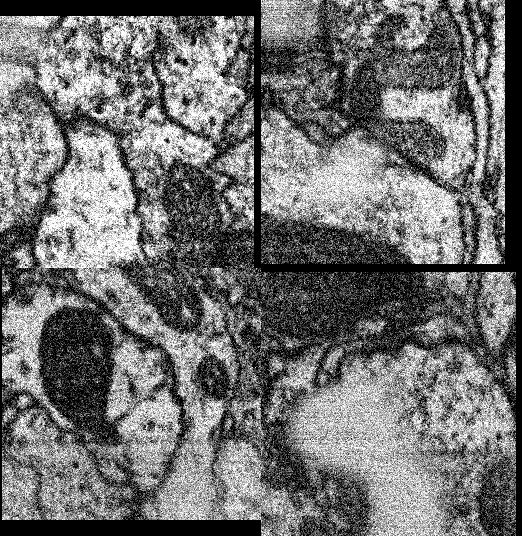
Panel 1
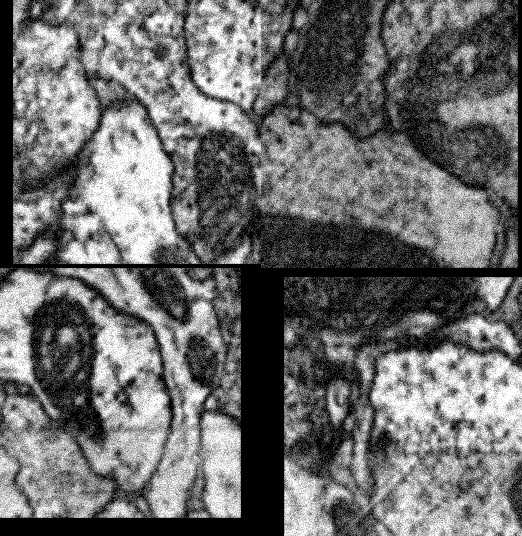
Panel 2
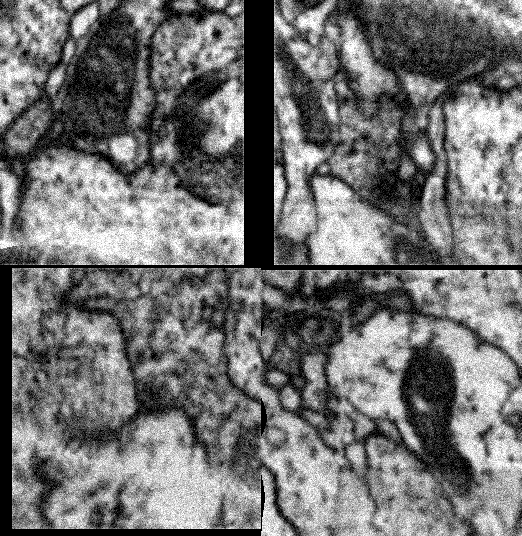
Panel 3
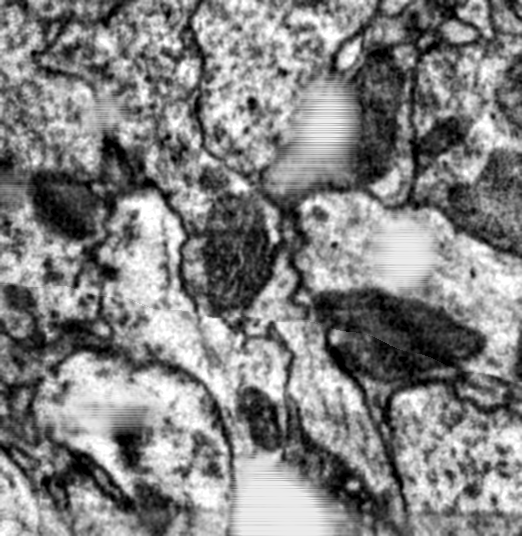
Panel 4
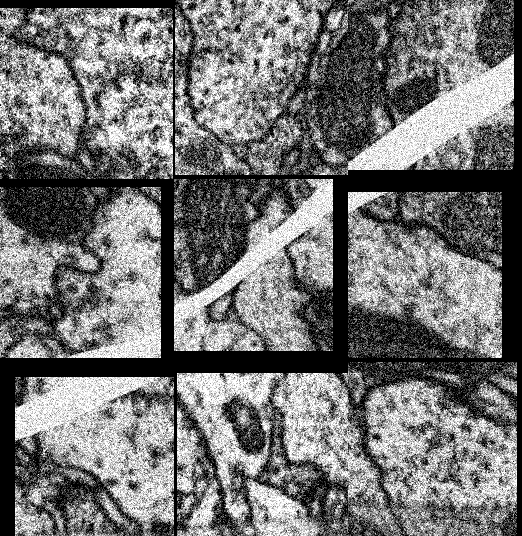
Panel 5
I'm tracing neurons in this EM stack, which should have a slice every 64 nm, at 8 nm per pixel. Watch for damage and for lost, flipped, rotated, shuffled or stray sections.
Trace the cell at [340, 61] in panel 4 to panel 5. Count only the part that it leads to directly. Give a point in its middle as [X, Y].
[334, 17]

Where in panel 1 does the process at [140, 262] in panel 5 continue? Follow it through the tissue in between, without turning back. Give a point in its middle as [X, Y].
[91, 267]

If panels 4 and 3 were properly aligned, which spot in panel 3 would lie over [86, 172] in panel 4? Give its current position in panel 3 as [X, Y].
[113, 404]

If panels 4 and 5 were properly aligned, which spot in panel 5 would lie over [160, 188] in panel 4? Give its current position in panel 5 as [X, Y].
[147, 173]

